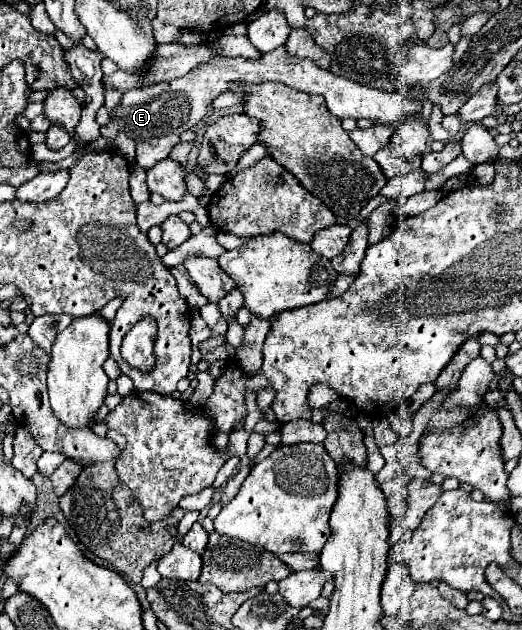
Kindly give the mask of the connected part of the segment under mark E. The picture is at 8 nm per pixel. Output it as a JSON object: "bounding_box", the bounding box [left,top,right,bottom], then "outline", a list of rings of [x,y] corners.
{"bounding_box":[101,47,421,169],"outline":[[[285,47],[269,51],[259,59],[245,57],[215,57],[207,63],[197,65],[187,75],[173,79],[171,83],[157,83],[151,87],[139,87],[123,93],[119,105],[109,113],[109,123],[101,127],[101,135],[115,139],[117,133],[125,133],[137,143],[137,165],[141,169],[151,169],[151,165],[169,157],[171,149],[181,141],[181,133],[193,129],[209,111],[213,99],[231,89],[231,83],[257,85],[265,81],[277,81],[287,87],[293,87],[303,93],[323,95],[327,109],[339,119],[373,119],[377,123],[397,123],[405,115],[415,115],[421,109],[421,103],[415,99],[403,99],[399,93],[387,93],[381,89],[371,89],[351,81],[347,77],[333,75],[317,67],[307,59],[299,59],[287,53]]]}

